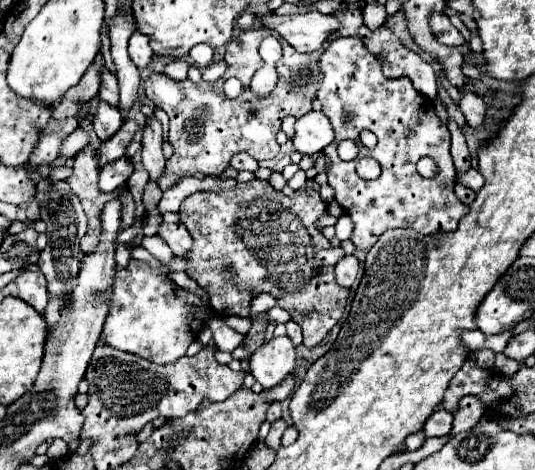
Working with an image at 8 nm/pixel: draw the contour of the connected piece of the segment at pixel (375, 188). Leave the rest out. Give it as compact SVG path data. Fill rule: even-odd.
M358 37L334 39L322 53L320 67L324 79L318 89L318 101L336 131L334 143L324 149L324 155L332 159L328 183L336 191L336 201L354 221L350 241L356 249L368 251L384 231L398 227L408 227L424 235L456 231L458 221L470 211L470 207L460 203L454 195L456 169L450 155L450 131L438 119L434 103L418 93L408 77L384 77L380 61ZM346 113L352 115L348 121L344 121ZM364 129L370 129L378 137L374 149L360 143L360 131ZM406 129L414 129L416 135L408 137ZM342 139L352 139L360 145L360 153L354 161L342 161L338 157L336 147ZM362 157L374 157L380 163L382 175L376 181L364 181L358 177L356 163ZM420 157L432 157L438 163L440 173L434 179L426 179L416 171Z

